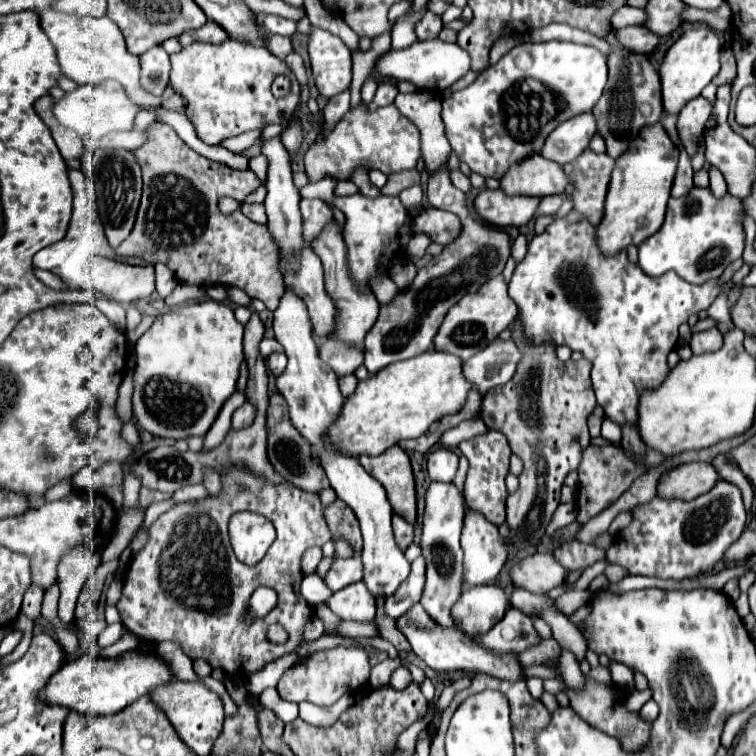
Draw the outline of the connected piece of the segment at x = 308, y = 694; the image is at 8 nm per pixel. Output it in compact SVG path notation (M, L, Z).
M336 647L330 651L318 651L310 657L308 663L296 665L288 669L280 683L278 693L282 699L288 701L310 701L320 707L334 705L344 693L350 691L350 679L368 679L370 677L370 663L360 647Z

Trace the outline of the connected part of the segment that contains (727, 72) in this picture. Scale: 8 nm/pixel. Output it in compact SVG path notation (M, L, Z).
M724 47L722 49L722 55L720 55L720 73L712 79L714 85L724 85L724 83L730 83L734 77L736 77L736 61L734 61L734 55L732 55L732 49L730 47Z

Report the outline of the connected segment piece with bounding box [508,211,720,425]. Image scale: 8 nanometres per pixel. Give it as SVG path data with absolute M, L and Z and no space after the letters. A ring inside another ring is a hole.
M572 211L562 219L556 217L542 235L536 235L530 241L526 259L516 265L508 291L520 307L526 339L536 345L552 339L556 345L568 345L572 351L580 351L592 363L592 385L604 413L618 425L636 425L642 389L658 387L670 371L666 355L676 347L678 327L686 323L690 315L708 309L718 297L720 285L718 281L692 285L682 281L676 273L648 277L638 265L628 261L626 251L604 257L596 247L594 237L594 227L580 213Z

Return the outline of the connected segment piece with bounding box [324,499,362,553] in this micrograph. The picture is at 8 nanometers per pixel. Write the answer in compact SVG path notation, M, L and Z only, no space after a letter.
M336 499L332 505L328 505L328 509L324 513L326 513L326 521L328 521L332 535L348 539L350 545L354 547L354 551L360 553L362 551L362 535L360 535L360 525L358 525L354 513L340 511L340 499Z

